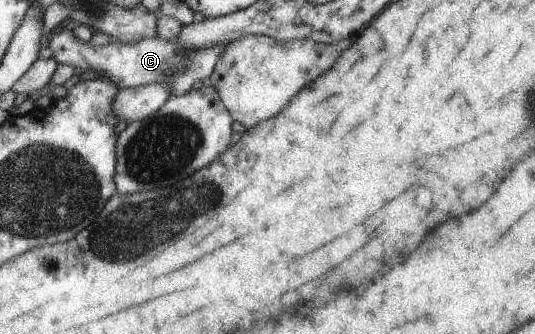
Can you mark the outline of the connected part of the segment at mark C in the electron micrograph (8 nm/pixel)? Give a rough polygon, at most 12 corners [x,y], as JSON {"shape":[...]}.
{"shape":[[56,28],[56,63],[120,88],[174,96],[209,78],[226,42],[185,48],[157,35],[90,46]]}

